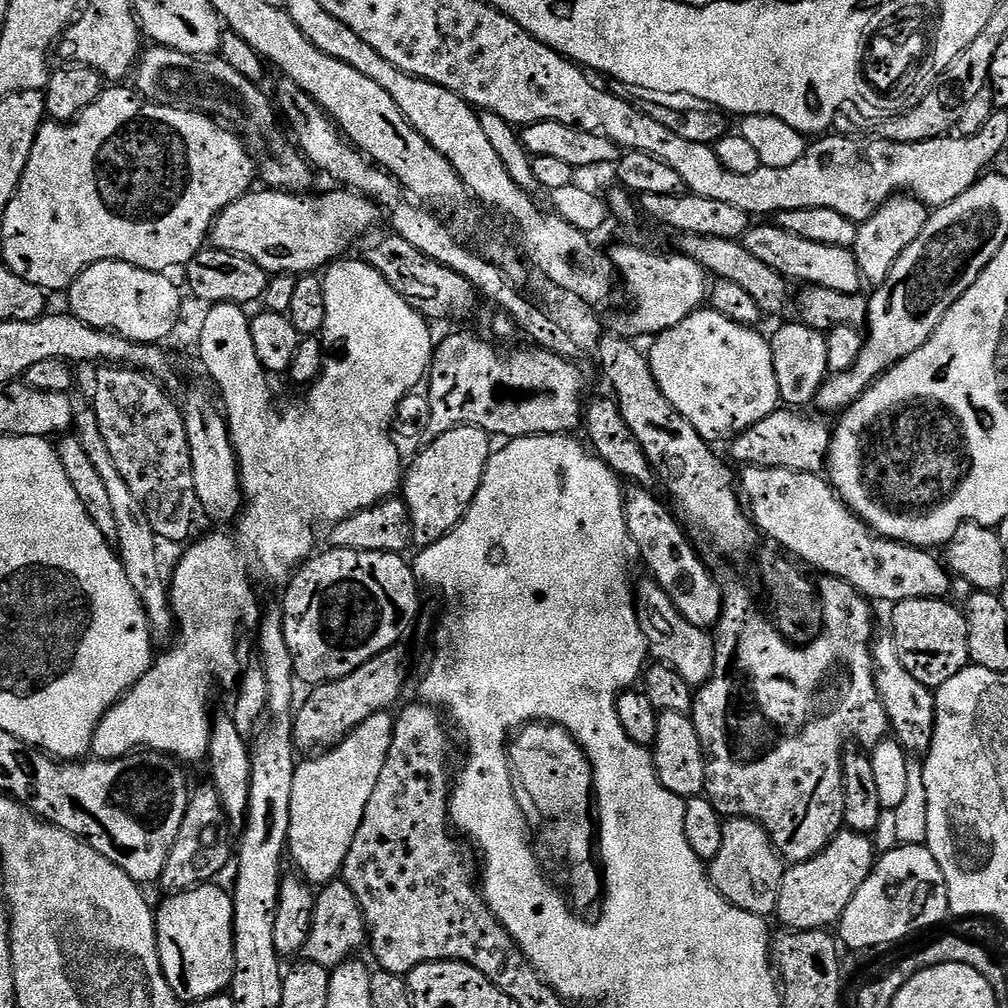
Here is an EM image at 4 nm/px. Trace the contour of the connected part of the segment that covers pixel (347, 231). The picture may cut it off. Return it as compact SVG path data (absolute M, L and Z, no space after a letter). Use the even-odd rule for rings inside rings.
M253 190L238 198L212 224L210 240L224 252L248 256L269 274L316 274L341 259L355 236L382 220L376 201L355 190L324 192L321 196L279 190Z

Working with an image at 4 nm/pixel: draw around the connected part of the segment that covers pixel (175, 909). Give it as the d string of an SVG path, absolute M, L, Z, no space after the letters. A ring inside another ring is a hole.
M215 883L201 884L185 892L171 893L155 909L156 941L166 982L177 1000L192 1005L227 993L234 978L233 897Z

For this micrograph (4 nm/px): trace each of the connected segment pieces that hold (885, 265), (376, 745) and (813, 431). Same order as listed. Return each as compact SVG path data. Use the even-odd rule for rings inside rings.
M893 194L889 196L885 204L877 208L875 214L870 219L863 221L856 230L856 261L860 267L861 277L870 282L869 285L881 284L890 274L894 262L922 234L922 226L926 226L930 215L928 205L917 200L911 194Z
M387 711L376 712L348 733L340 743L313 755L316 756L313 760L301 759L296 765L294 790L290 790L290 830L286 852L290 860L296 863L295 871L309 885L327 886L341 875L346 854L350 854L350 842L354 842L358 826L362 826L366 802L370 802L370 794L374 794L374 786L378 786L382 766L386 766L386 754L390 754L395 723L393 717L388 715Z
M777 410L762 422L754 422L746 430L742 430L738 435L732 437L730 447L732 447L732 456L740 463L740 466L762 467L762 468L785 468L795 472L815 472L823 473L826 468L828 458L828 447L832 444L832 428L819 415L803 416L800 410Z

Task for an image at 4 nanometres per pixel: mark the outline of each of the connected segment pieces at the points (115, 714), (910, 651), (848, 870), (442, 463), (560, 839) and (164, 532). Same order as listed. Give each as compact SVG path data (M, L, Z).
M212 532L197 544L191 544L183 549L180 565L170 572L172 615L176 617L178 629L174 646L165 651L169 651L165 656L157 655L152 669L98 722L91 751L95 759L113 760L137 750L151 750L166 752L191 766L195 760L203 761L208 755L213 722L213 717L208 716L208 699L212 696L212 687L216 680L220 684L235 685L241 679L242 664L238 656L236 660L236 635L240 632L240 624L259 625L262 607L256 601L256 592L248 577L248 564L234 537L224 532Z
M910 598L895 605L892 612L890 635L896 641L902 666L918 678L927 688L942 687L954 674L969 667L968 623L959 607L948 604L947 599Z
M841 830L822 851L814 854L814 858L785 867L781 888L778 890L775 919L780 919L785 929L794 932L818 932L839 925L846 906L850 906L850 898L858 894L858 886L866 882L866 878L876 865L878 852L872 849L872 844L868 840L871 839L865 833Z
M473 424L446 430L436 440L428 440L425 448L407 465L402 477L402 499L408 504L412 519L412 543L417 549L438 542L470 510L484 481L488 460L494 451L493 437Z
M551 722L524 725L511 737L506 751L523 795L532 799L533 806L545 820L545 846L552 851L554 859L564 860L568 867L567 891L571 903L577 909L599 905L605 891L601 869L594 859L598 848L598 828L594 823L592 764L588 755L565 728Z
M97 368L100 369L96 372L96 397L91 407L98 418L102 438L106 438L110 458L114 458L118 474L126 478L126 486L130 486L134 498L142 502L142 510L146 510L146 518L150 518L157 538L183 545L196 524L198 503L181 405L168 397L157 377L141 369Z

